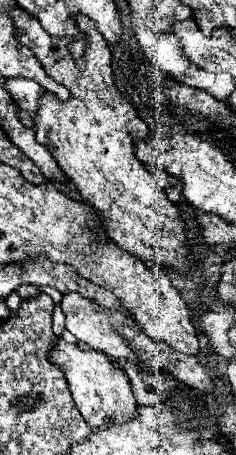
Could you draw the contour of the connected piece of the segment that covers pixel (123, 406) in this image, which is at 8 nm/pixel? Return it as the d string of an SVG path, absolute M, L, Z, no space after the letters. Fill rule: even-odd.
M55 336L55 338L57 340L53 342L53 348L49 350L49 362L57 364L57 368L61 368L61 372L65 374L73 402L91 428L99 428L101 424L105 424L107 418L117 420L117 422L127 422L133 416L137 416L135 412L137 404L131 392L131 382L125 372L109 364L109 360L101 356L99 352L81 350L77 344L65 342L61 336Z

